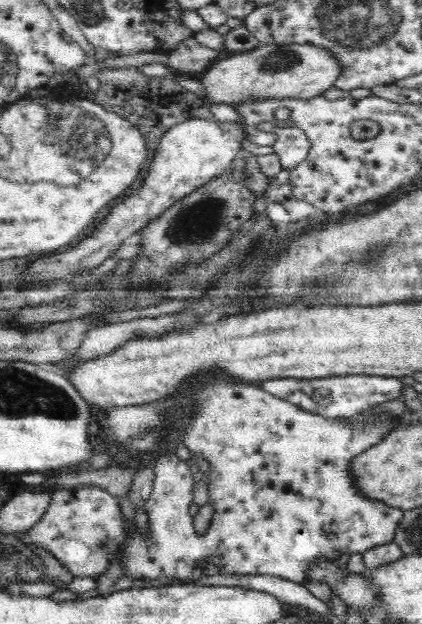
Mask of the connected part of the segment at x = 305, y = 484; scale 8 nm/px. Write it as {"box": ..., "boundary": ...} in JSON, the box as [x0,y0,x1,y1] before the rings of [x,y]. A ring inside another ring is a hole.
{"box":[23,376,404,584],"boundary":[[[223,376],[207,378],[204,382],[199,382],[194,388],[191,388],[187,395],[179,395],[172,401],[177,402],[178,406],[183,404],[185,409],[181,409],[179,412],[180,425],[175,431],[169,429],[169,434],[171,432],[177,433],[177,439],[182,441],[191,453],[203,456],[209,462],[208,469],[211,470],[211,473],[209,473],[209,502],[214,509],[214,515],[204,535],[199,536],[195,532],[195,523],[193,523],[191,515],[188,514],[188,507],[191,507],[191,503],[195,503],[195,480],[192,478],[190,467],[184,462],[184,459],[177,457],[175,454],[163,454],[153,461],[155,479],[153,480],[152,492],[145,503],[145,510],[149,517],[146,535],[141,534],[137,527],[127,532],[127,522],[123,518],[118,498],[100,487],[81,486],[73,488],[72,491],[54,489],[51,493],[47,511],[44,512],[41,519],[30,530],[25,532],[23,547],[25,544],[27,546],[29,544],[41,546],[41,548],[55,556],[57,561],[63,564],[71,574],[77,577],[92,577],[95,579],[103,571],[107,571],[109,565],[118,563],[118,565],[124,567],[122,575],[133,579],[133,581],[135,579],[165,579],[165,577],[168,577],[171,581],[180,581],[181,584],[187,584],[207,582],[215,575],[275,575],[289,579],[289,581],[301,583],[307,580],[306,575],[309,574],[310,567],[315,562],[333,562],[344,553],[349,555],[354,553],[363,554],[364,551],[370,550],[375,545],[382,546],[394,538],[398,525],[404,516],[404,510],[392,508],[383,502],[371,501],[371,499],[363,497],[363,494],[359,494],[359,490],[355,489],[355,485],[352,485],[351,474],[348,473],[353,457],[357,457],[357,455],[367,451],[367,449],[379,443],[388,434],[386,425],[379,421],[368,422],[367,415],[371,414],[371,412],[355,414],[350,418],[327,418],[313,414],[305,410],[305,408],[299,408],[284,399],[279,399],[273,394],[267,393],[263,388],[255,386],[255,384],[231,382],[229,379],[226,379],[225,382]]]}

